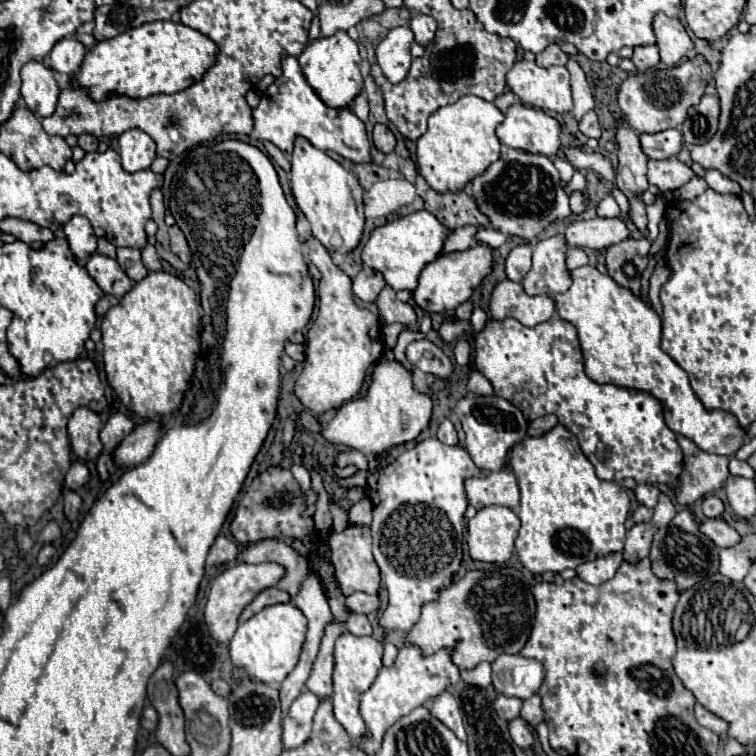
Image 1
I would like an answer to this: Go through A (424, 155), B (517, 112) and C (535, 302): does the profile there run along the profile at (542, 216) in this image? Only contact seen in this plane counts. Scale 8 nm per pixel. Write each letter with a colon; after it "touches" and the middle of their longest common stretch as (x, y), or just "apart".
A: touches (486, 168)
B: touches (528, 151)
C: apart

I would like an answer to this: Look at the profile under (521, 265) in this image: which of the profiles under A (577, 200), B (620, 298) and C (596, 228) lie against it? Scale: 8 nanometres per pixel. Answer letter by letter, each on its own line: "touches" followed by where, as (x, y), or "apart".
A: apart
B: apart
C: apart

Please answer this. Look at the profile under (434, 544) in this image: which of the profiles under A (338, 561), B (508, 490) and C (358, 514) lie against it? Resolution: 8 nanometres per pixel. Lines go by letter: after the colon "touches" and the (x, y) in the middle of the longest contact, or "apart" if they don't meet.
A: touches (373, 556)
B: touches (464, 485)
C: touches (371, 511)

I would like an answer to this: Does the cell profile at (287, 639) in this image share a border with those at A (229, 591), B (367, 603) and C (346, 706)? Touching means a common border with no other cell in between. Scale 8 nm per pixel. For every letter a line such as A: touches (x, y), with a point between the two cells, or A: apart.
A: touches (233, 635)
B: apart
C: apart

